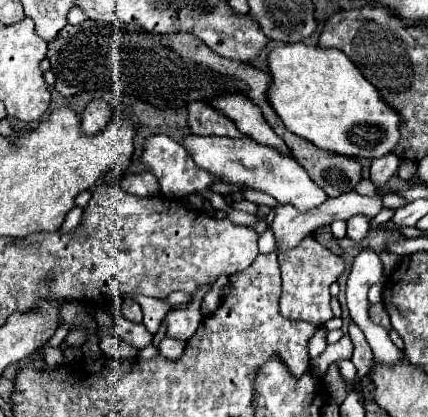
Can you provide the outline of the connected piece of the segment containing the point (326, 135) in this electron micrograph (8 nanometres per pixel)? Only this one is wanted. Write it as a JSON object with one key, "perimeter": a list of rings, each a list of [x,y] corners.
{"perimeter":[[[304,43],[282,45],[270,53],[268,63],[272,73],[272,87],[268,91],[268,99],[282,123],[286,125],[286,129],[294,135],[304,137],[320,149],[356,159],[384,157],[386,153],[394,151],[394,147],[400,143],[402,117],[390,105],[382,103],[378,89],[354,67],[354,63],[342,51],[308,47]]]}

